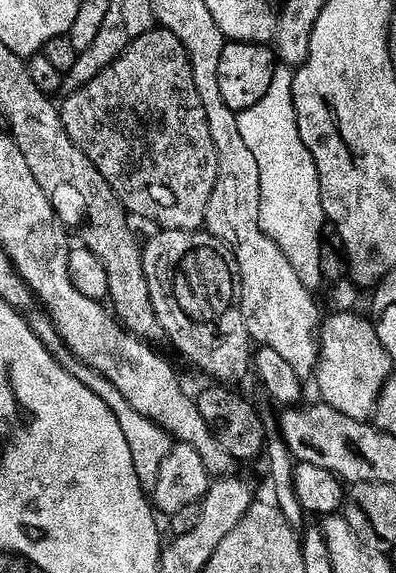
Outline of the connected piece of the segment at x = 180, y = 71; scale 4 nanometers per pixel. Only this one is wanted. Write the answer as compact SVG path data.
M161 26L150 28L136 42L128 42L124 54L104 66L92 82L84 82L65 99L60 111L68 138L104 174L104 182L112 186L127 213L143 216L159 229L198 230L205 225L208 198L216 182L216 146L212 146L208 118L196 94L196 82L192 82L188 54L176 34Z

